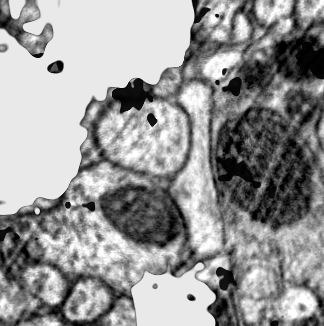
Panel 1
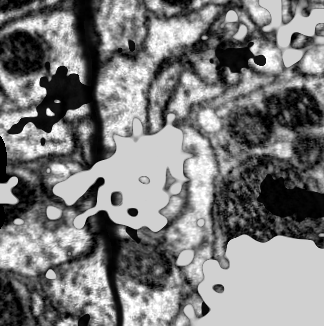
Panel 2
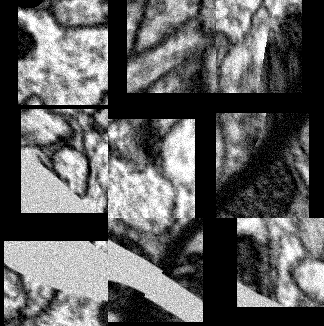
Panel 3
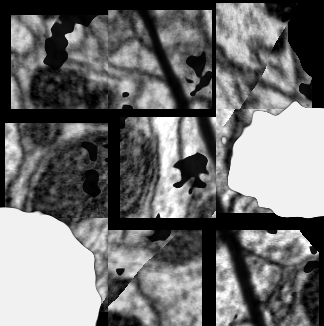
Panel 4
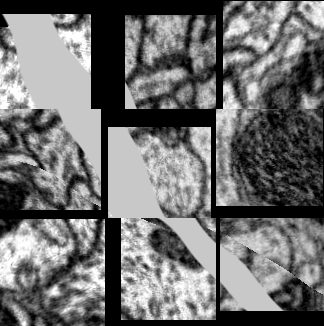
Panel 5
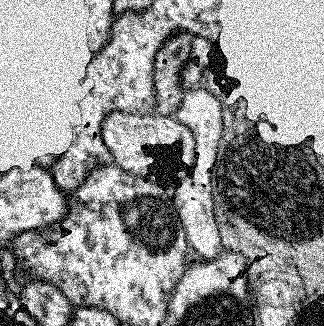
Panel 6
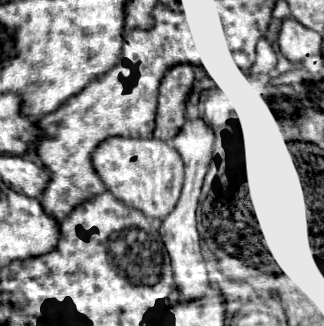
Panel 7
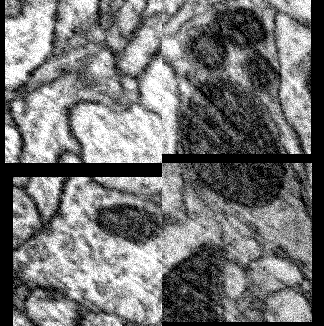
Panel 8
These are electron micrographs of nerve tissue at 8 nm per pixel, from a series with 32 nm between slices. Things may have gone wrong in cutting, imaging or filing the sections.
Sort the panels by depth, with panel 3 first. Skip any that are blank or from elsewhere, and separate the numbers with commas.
3, 5, 8, 4, 2, 6, 7, 1

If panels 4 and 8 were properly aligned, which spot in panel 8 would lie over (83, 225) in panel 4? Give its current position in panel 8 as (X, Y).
(244, 211)

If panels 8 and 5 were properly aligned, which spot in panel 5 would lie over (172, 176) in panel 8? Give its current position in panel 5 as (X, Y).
(227, 191)

